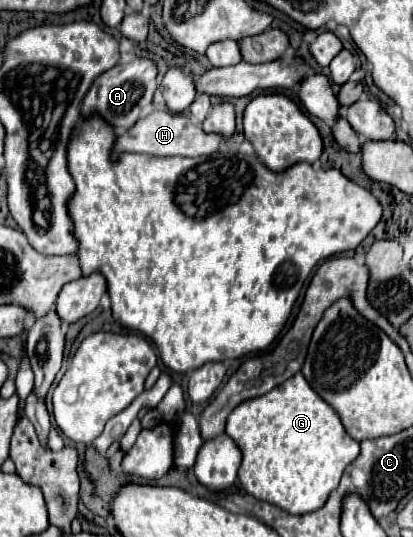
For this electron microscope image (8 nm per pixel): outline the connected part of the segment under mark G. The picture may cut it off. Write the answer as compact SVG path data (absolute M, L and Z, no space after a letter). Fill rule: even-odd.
M301 373L267 395L233 409L225 433L235 439L243 453L239 481L247 493L293 515L305 515L325 505L345 467L359 455L359 441L347 435L341 417L309 387Z

